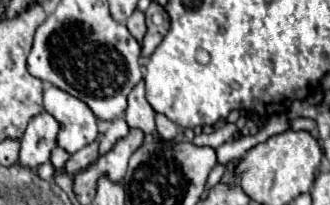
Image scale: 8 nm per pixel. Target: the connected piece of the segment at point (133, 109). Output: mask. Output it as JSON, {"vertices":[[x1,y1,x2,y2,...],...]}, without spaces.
{"vertices":[[140,81,132,93,128,95,128,109,124,113,124,119,128,123,128,127,138,127,142,129,146,135,154,133,156,131,156,125,154,125,154,109,150,107,150,103,146,101,144,97,144,83]]}

